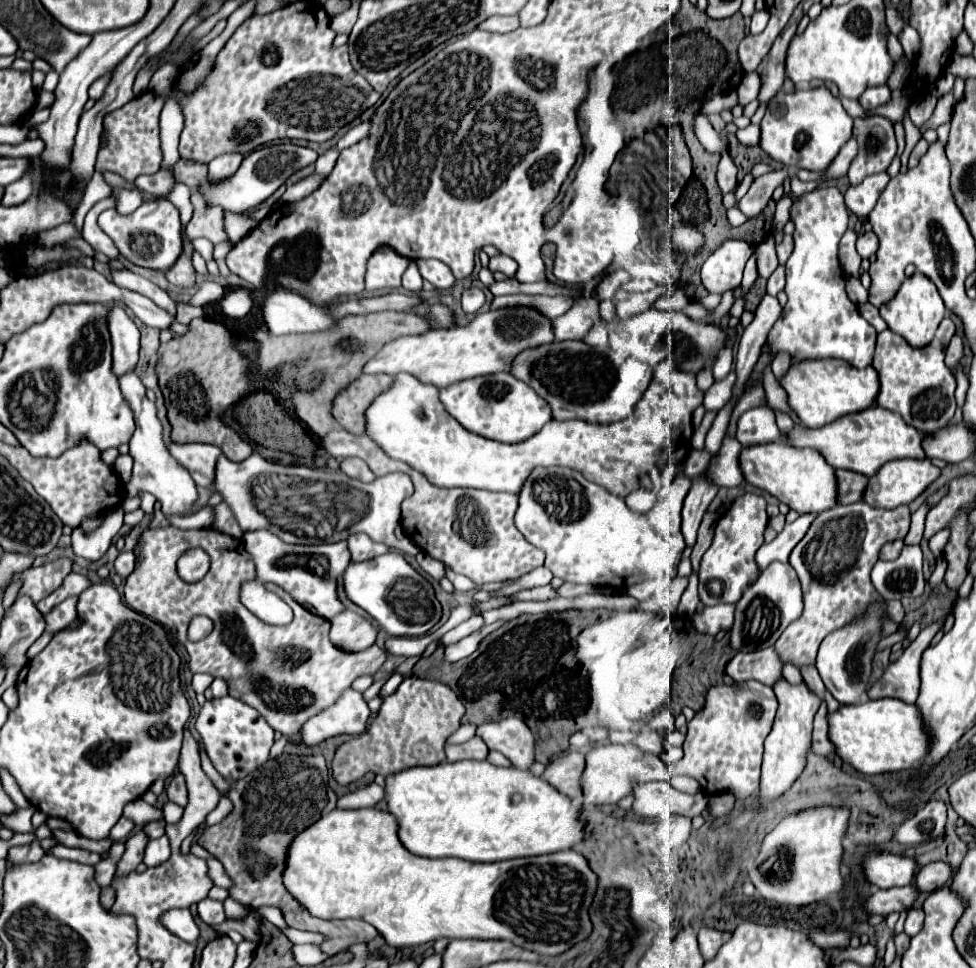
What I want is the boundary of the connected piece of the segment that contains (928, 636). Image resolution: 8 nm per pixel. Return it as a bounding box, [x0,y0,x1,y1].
[867,616,945,704]

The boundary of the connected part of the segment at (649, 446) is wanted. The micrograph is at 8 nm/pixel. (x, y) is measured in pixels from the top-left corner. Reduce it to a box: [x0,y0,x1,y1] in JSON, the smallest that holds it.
[365,358,703,498]

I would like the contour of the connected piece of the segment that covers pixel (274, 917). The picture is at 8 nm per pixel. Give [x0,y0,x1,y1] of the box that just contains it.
[255,908,287,928]

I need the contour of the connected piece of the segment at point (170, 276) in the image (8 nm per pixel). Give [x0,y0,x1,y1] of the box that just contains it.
[167,240,195,288]

